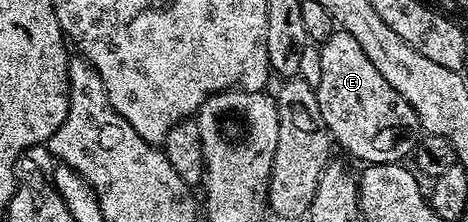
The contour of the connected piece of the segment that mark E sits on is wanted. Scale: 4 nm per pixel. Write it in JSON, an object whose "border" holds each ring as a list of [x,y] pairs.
{"border":[[[333,31],[332,37],[323,41],[319,49],[322,78],[314,87],[318,110],[322,110],[329,136],[350,155],[365,160],[363,163],[368,166],[407,161],[418,143],[418,121],[410,102],[382,78],[374,62],[362,54],[362,46],[350,34]]]}

